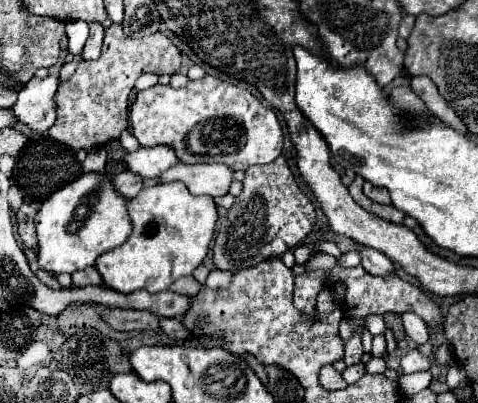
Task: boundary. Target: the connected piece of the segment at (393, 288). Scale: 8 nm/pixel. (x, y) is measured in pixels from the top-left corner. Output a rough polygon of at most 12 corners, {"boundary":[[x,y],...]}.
{"boundary":[[341,267],[325,285],[345,285],[345,317],[417,313],[435,333],[439,305],[423,289],[363,267]]}

